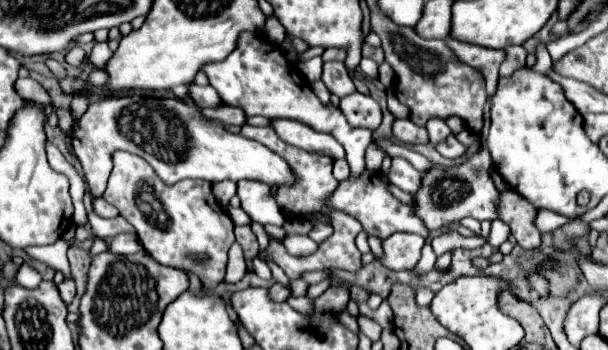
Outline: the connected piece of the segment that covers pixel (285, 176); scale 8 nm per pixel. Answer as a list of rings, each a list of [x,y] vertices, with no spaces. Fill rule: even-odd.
[[[126,94],[98,100],[74,124],[72,146],[82,164],[88,190],[96,198],[106,190],[106,180],[112,172],[112,154],[116,150],[142,156],[166,184],[176,184],[184,178],[200,178],[210,184],[220,180],[260,180],[278,188],[294,182],[290,166],[264,144],[228,132],[222,124],[204,118],[198,106],[176,96],[154,98]]]

